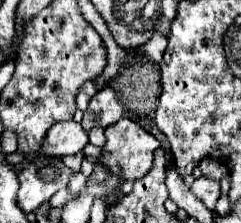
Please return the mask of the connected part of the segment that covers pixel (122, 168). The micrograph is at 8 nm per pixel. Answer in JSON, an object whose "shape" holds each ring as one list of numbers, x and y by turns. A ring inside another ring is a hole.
{"shape":[[122,118,106,128,106,140,102,160,110,170,120,172,124,180,132,182,150,172,154,150,160,146,160,140,140,124]]}

